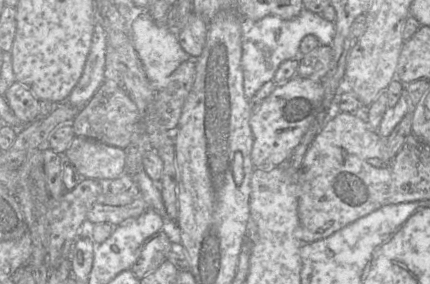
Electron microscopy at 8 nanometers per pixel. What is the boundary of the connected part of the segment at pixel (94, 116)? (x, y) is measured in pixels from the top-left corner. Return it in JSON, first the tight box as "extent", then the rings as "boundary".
{"extent":[72,80,141,149],"boundary":[[[105,80],[91,100],[79,110],[72,121],[76,136],[96,140],[104,144],[125,149],[131,137],[141,123],[141,116],[135,102],[130,98],[124,86],[112,80]]]}

